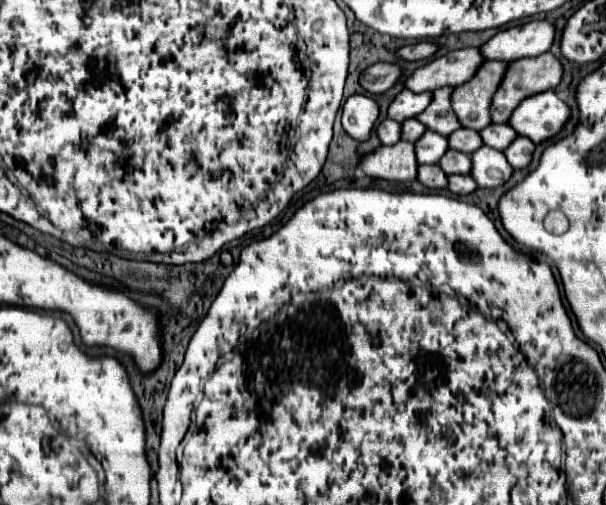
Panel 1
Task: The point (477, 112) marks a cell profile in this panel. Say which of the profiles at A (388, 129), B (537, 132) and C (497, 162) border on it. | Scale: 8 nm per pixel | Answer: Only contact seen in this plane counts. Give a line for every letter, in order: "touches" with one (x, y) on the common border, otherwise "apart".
A: apart
B: apart
C: apart

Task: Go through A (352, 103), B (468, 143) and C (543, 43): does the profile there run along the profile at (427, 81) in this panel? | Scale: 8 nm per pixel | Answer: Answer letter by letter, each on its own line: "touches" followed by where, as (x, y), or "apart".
A: apart
B: apart
C: touches (481, 54)

